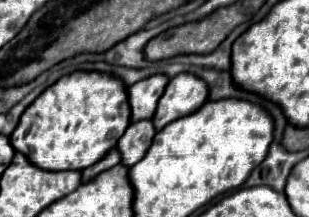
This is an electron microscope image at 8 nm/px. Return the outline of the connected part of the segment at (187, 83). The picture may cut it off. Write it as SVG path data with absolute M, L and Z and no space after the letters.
M180 73L174 79L168 81L164 97L158 103L158 109L152 117L154 127L160 131L168 123L186 117L202 107L202 103L208 99L208 85L190 75L190 73Z

